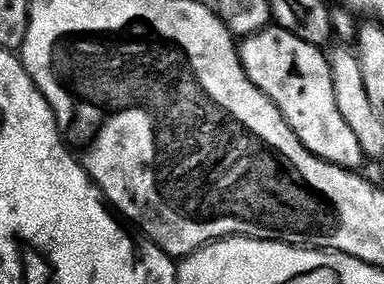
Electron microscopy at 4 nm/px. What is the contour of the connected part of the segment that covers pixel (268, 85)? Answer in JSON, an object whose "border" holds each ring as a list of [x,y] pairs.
{"border":[[[307,42],[304,52],[294,52],[290,56],[288,68],[284,68],[284,66],[262,66],[260,70],[251,70],[248,73],[248,78],[280,109],[282,116],[288,121],[292,131],[300,137],[300,143],[310,153],[317,154],[319,158],[326,160],[330,164],[340,166],[340,148],[357,150],[360,145],[358,144],[358,136],[354,136],[350,124],[346,124],[346,120],[338,108],[336,85],[332,79],[332,67],[329,59],[327,57],[324,59],[324,53],[325,51],[321,47]]]}

